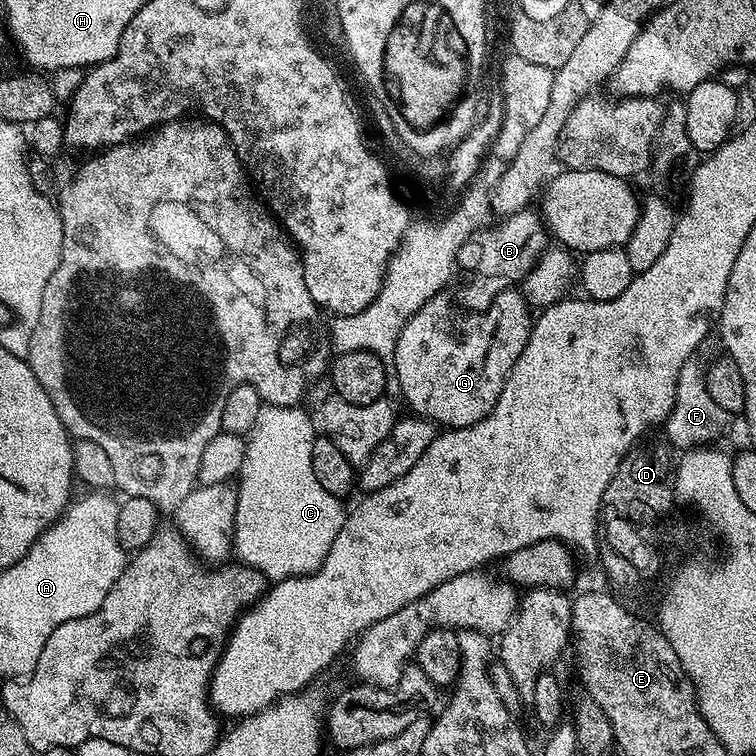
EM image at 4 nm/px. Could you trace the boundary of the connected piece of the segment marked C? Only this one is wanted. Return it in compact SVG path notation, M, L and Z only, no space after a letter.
M265 404L244 446L232 523L232 552L239 563L257 568L265 578L308 576L319 570L344 525L346 508L340 505L341 497L326 494L314 478L310 450L318 428L302 409Z

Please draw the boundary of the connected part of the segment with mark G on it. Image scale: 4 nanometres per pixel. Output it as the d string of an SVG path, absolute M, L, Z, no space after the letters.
M508 286L505 292L496 292L494 302L484 312L456 316L457 309L441 294L427 300L402 326L398 334L398 342L394 354L390 357L394 369L394 384L400 387L404 400L411 411L424 417L438 426L448 428L465 428L490 414L502 394L502 386L508 377L508 371L518 362L518 354L526 346L530 338L530 330L534 319L530 305L524 299L523 291Z

